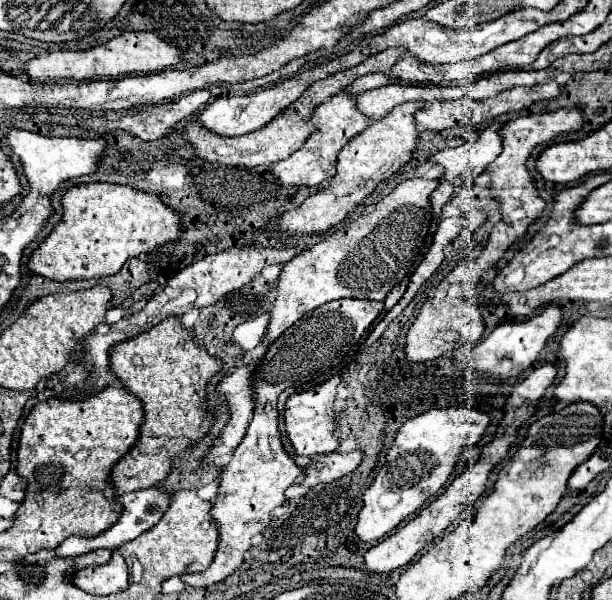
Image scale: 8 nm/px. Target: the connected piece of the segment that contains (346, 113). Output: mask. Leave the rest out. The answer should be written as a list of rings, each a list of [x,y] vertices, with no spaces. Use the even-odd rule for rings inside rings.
[[[338,93],[330,101],[318,105],[308,123],[314,127],[314,131],[304,141],[304,145],[298,151],[294,151],[288,159],[274,163],[272,169],[270,169],[272,177],[280,185],[318,187],[324,181],[328,181],[330,177],[334,177],[338,151],[342,149],[342,145],[346,145],[346,141],[350,141],[354,135],[358,135],[366,127],[368,119],[362,113],[358,113],[358,109],[356,109],[356,97],[354,95]]]

